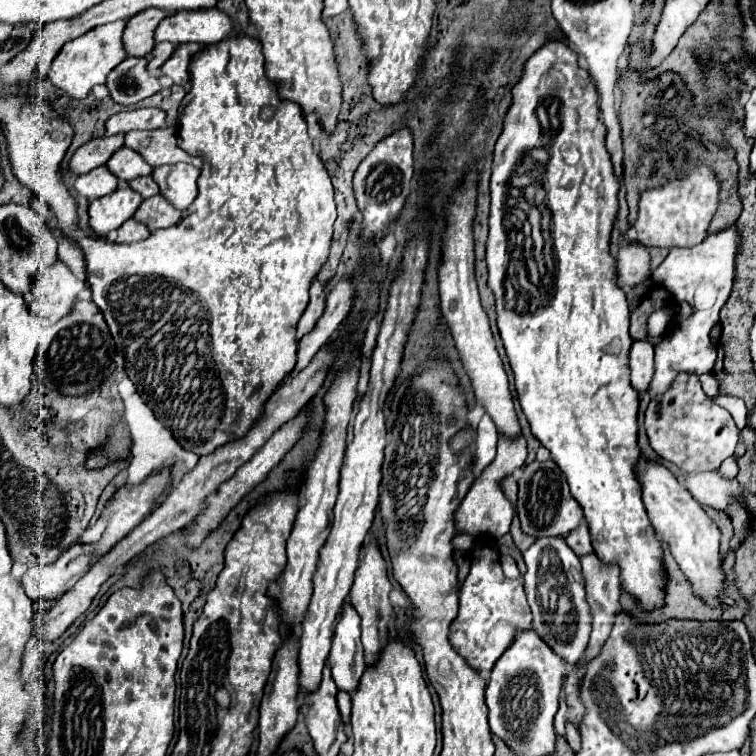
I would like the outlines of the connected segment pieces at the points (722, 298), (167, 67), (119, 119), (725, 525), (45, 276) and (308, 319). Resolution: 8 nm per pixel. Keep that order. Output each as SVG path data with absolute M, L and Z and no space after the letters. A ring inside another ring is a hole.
M734 224L728 228L710 234L702 244L694 248L672 248L666 260L652 272L652 280L662 284L676 300L688 302L692 306L692 314L680 322L658 346L656 346L656 372L652 378L650 394L662 394L678 376L678 372L690 374L706 374L712 372L716 360L716 348L710 342L710 328L718 322L718 312L726 304L732 292L734 276L736 276L736 256L740 248L740 230Z
M182 44L178 46L178 52L162 66L162 72L174 80L174 84L182 84L190 80L190 60L194 54L202 52L204 44Z
M138 108L114 114L106 120L106 136L130 130L154 130L166 126L166 112L160 108Z
M706 508L706 514L714 520L714 524L720 528L720 532L722 532L722 540L720 540L720 554L722 556L726 556L726 552L728 552L728 540L732 538L732 520L726 516L726 514L722 514L722 512L718 512L718 510L714 510L714 508Z
M58 260L40 270L32 288L34 302L30 304L30 312L58 320L70 312L78 292L84 288L86 284L78 280L64 262Z
M314 280L312 288L310 288L310 304L308 304L308 308L304 310L304 314L302 314L300 322L298 322L298 332L296 332L298 340L302 340L308 332L312 332L318 318L324 314L324 308L326 308L324 286L318 280Z

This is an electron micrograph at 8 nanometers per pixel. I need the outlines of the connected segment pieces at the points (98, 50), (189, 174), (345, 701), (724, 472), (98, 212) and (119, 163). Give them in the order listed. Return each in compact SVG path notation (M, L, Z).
M116 20L110 24L96 26L94 30L88 30L80 38L74 38L66 46L62 46L48 72L48 78L54 82L54 86L64 90L72 98L84 98L92 90L92 86L104 84L110 70L116 68L128 56L122 44L122 32L126 28L126 22L128 20Z
M186 162L158 166L152 172L152 178L160 186L160 194L166 200L170 200L178 210L186 210L194 202L198 176L200 176L200 170Z
M338 692L336 700L338 700L338 710L340 710L340 716L342 716L342 722L344 722L344 726L348 726L348 720L350 720L350 696L346 692Z
M734 456L726 458L726 460L722 462L722 468L720 468L718 472L720 472L720 476L724 476L724 478L736 478L736 474L738 474L738 466L736 466L736 458L734 458Z
M120 184L112 194L90 202L90 228L98 236L108 236L134 216L140 202L142 196L138 192L128 188L128 184Z
M126 146L120 148L110 158L110 162L106 162L106 166L118 180L124 180L124 182L130 182L140 176L148 176L152 172L152 166L142 156L138 156L138 152L130 150Z

